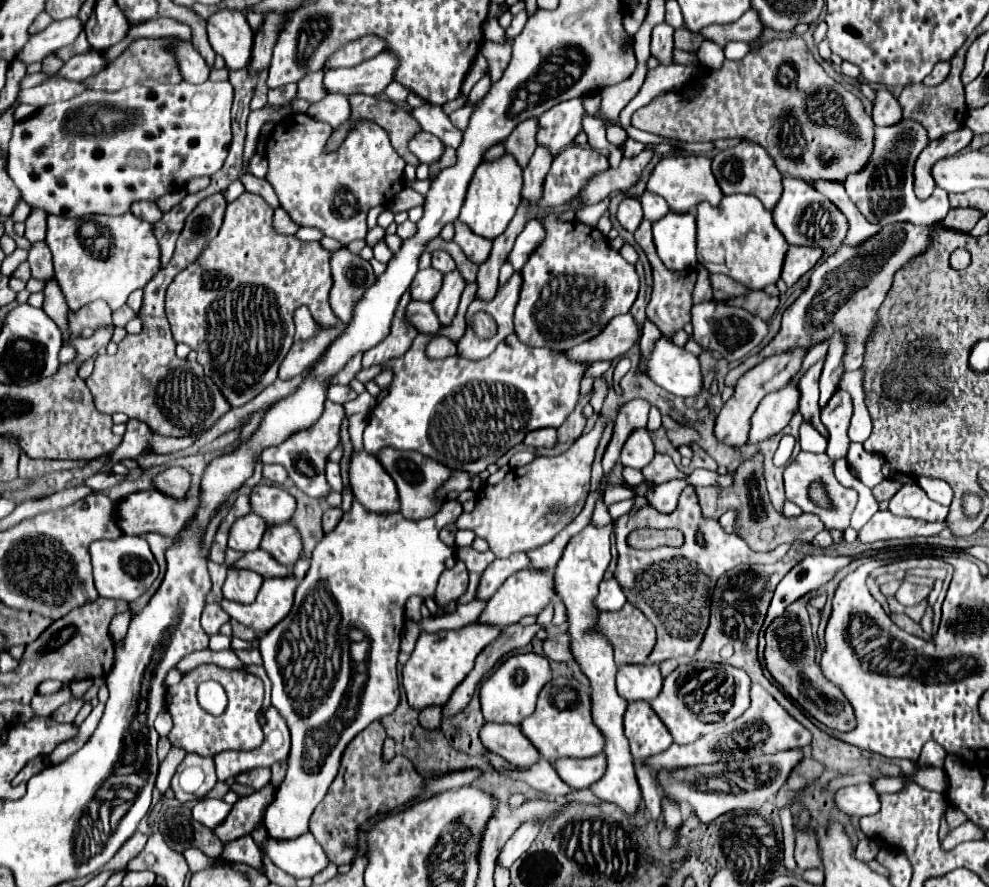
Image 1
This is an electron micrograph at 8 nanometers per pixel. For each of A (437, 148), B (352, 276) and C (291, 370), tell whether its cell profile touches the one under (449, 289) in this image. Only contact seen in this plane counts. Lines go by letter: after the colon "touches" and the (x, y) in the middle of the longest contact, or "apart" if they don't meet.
A: apart
B: apart
C: apart

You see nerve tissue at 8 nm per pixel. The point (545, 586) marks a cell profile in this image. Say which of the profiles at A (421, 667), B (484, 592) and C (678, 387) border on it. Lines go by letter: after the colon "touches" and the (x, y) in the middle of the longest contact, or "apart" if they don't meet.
A: touches (488, 626)
B: touches (505, 580)
C: apart

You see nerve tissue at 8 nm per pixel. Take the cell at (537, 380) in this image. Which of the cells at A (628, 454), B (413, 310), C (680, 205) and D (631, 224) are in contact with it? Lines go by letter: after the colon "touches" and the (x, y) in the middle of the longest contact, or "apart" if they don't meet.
A: apart
B: touches (426, 334)
C: apart
D: apart

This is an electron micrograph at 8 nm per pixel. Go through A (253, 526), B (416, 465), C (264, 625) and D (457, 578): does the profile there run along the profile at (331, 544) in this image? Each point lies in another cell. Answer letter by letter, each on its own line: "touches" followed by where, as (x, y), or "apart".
A: apart
B: touches (413, 519)
C: touches (283, 616)
D: touches (437, 582)

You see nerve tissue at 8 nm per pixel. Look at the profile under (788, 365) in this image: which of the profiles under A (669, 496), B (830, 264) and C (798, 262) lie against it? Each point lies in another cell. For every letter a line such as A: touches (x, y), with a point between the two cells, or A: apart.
A: apart
B: touches (768, 357)
C: apart

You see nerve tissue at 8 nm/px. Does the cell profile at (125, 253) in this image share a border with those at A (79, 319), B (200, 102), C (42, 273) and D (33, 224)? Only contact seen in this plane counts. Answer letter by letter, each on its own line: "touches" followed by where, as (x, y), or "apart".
A: touches (92, 302)
B: touches (88, 215)
C: touches (51, 257)
D: touches (46, 227)

